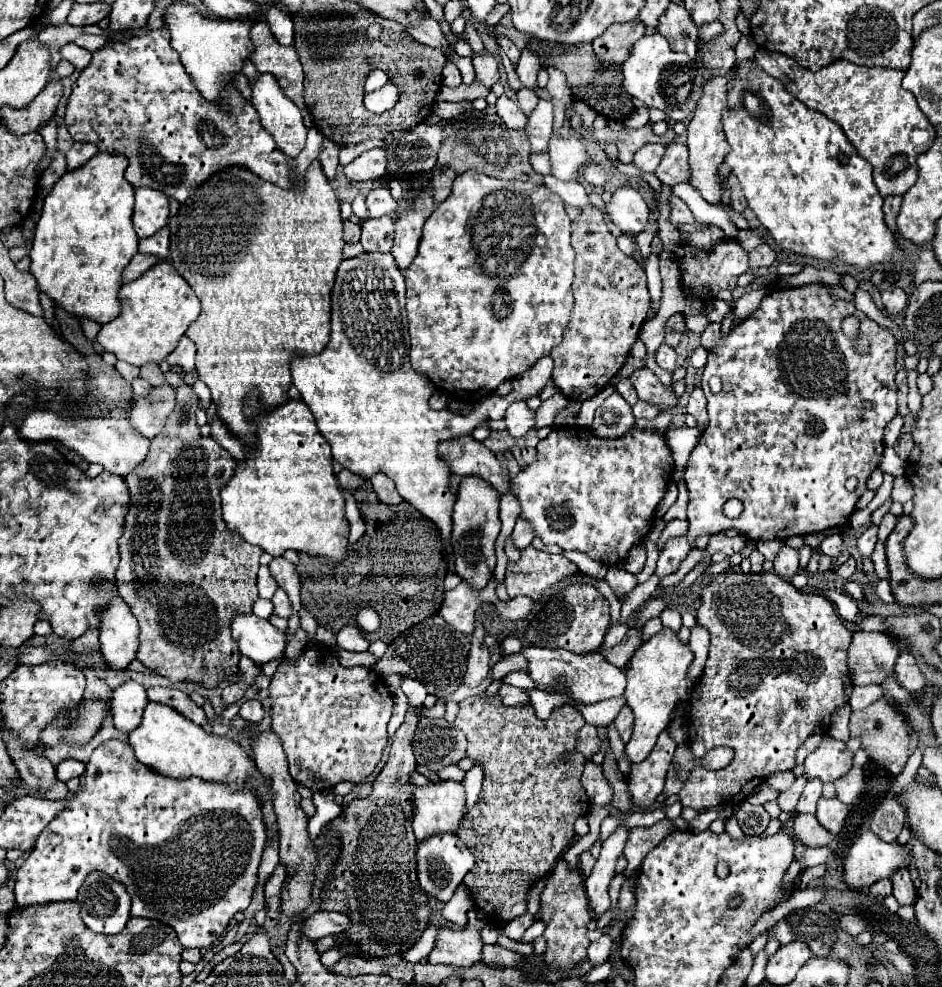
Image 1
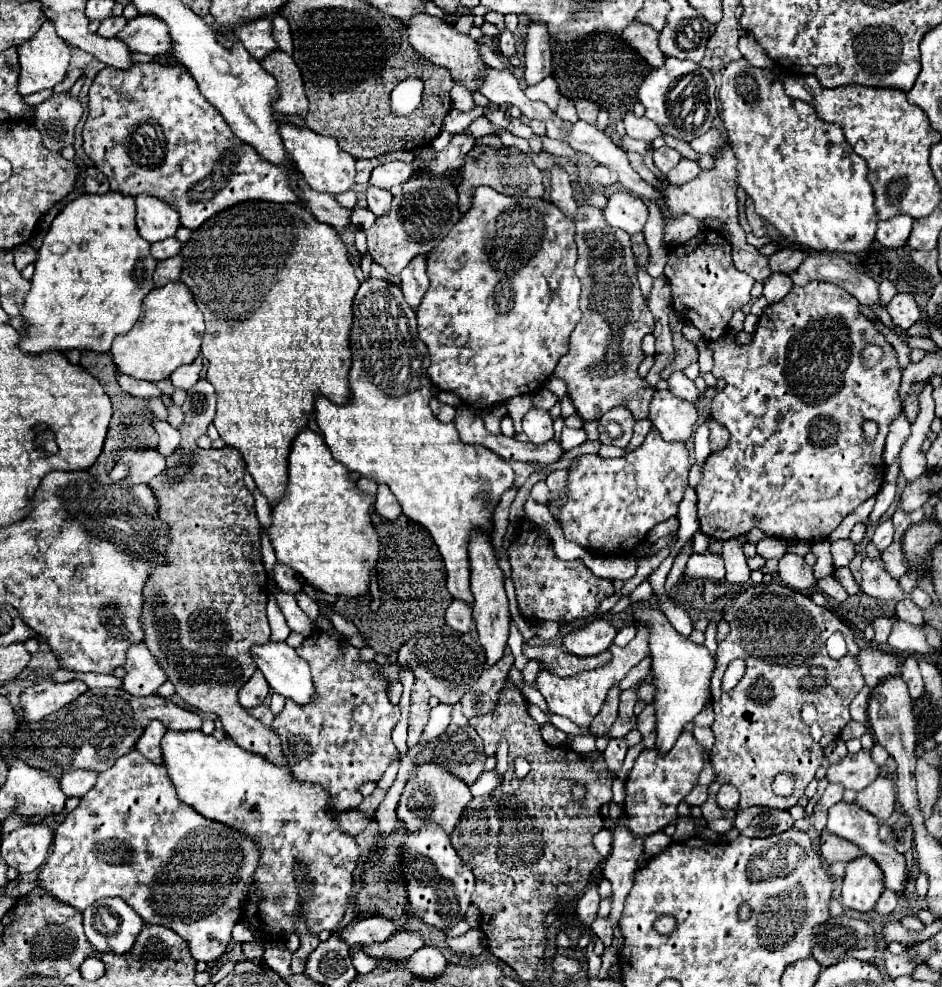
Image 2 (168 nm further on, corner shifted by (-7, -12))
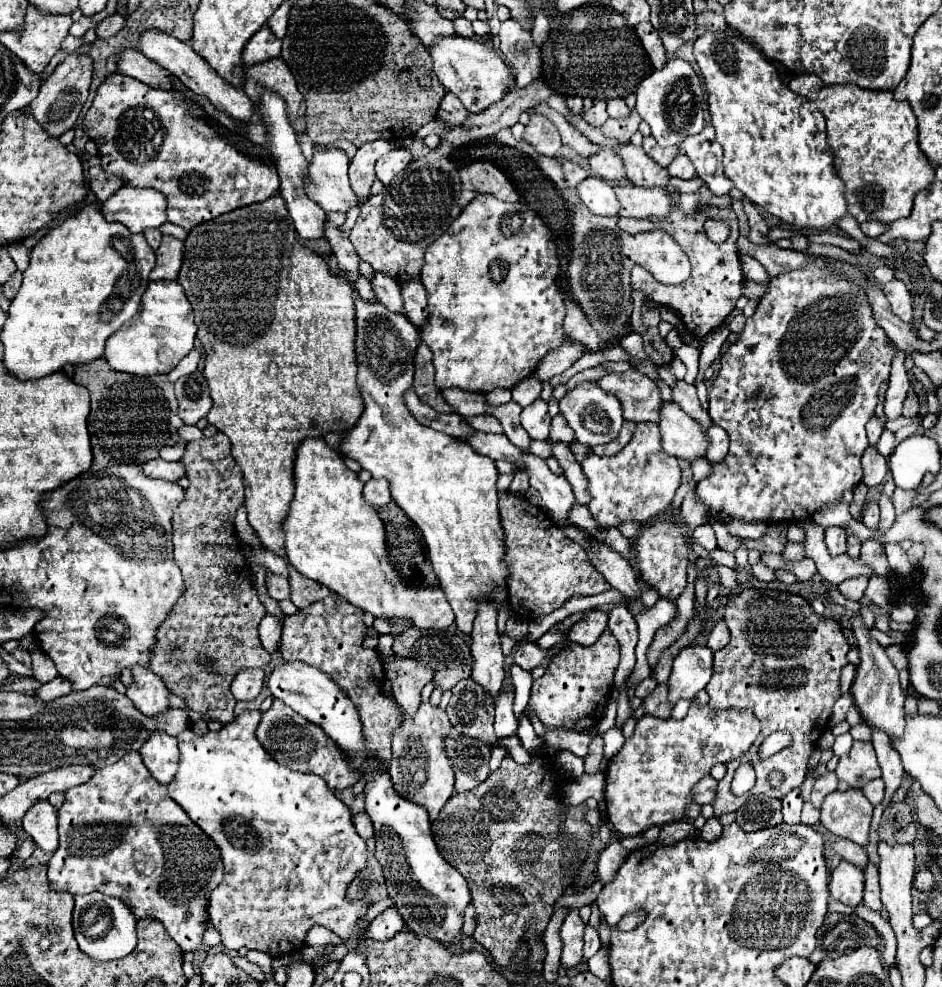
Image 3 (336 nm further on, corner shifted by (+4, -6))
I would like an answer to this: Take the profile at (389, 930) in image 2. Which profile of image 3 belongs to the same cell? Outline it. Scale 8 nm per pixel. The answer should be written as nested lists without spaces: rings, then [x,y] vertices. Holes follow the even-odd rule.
[[[387,908],[377,918],[373,918],[367,926],[367,938],[373,940],[389,940],[403,928],[403,918],[397,908]]]

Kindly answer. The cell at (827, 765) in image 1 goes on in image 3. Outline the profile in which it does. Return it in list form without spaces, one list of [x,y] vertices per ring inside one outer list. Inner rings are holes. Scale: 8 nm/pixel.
[[[853,742],[851,754],[839,758],[835,768],[839,780],[849,782],[851,788],[861,788],[869,780],[881,776],[881,768],[877,764],[877,756],[871,742]]]

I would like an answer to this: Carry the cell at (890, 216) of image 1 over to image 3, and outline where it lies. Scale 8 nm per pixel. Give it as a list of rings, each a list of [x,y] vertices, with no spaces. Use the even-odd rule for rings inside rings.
[[[873,220],[861,224],[861,230],[863,230],[865,236],[881,236],[881,232],[885,232],[887,228],[889,228],[889,224],[885,224],[885,222],[873,222]]]

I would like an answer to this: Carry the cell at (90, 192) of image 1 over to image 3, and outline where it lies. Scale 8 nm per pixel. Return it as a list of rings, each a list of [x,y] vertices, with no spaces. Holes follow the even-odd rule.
[[[99,202],[85,204],[51,226],[31,250],[29,268],[23,272],[23,284],[7,312],[1,332],[1,342],[5,346],[3,362],[7,370],[17,378],[41,378],[61,370],[65,364],[83,364],[101,358],[105,340],[137,314],[153,266],[155,252],[147,246],[145,236],[131,234],[121,222],[103,218]]]

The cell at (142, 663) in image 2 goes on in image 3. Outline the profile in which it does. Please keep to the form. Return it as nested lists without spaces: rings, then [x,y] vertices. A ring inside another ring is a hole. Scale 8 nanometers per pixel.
[[[133,666],[131,676],[133,676],[133,682],[127,686],[125,694],[143,714],[155,716],[169,708],[169,700],[167,700],[169,690],[161,682],[161,678],[153,674],[151,668]]]

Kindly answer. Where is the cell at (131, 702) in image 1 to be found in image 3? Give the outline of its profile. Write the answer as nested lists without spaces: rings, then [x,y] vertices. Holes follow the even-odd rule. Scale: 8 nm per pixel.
[[[153,732],[151,738],[147,738],[147,742],[141,746],[139,754],[143,756],[143,762],[149,768],[149,772],[161,784],[169,784],[173,780],[179,762],[177,738],[165,732]]]

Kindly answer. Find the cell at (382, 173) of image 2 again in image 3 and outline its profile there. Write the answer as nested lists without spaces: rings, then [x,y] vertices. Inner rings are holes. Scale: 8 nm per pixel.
[[[395,148],[395,150],[391,150],[389,154],[385,154],[383,158],[377,160],[377,164],[375,164],[377,178],[383,184],[389,184],[395,174],[399,174],[401,170],[405,170],[409,166],[409,162],[411,162],[409,152],[405,152],[403,148]]]

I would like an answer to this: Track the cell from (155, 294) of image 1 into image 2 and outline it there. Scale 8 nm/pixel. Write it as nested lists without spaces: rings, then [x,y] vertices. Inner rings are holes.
[[[172,282],[162,288],[154,288],[142,304],[142,316],[134,328],[126,334],[116,336],[112,344],[112,360],[122,374],[138,380],[160,382],[170,378],[170,374],[196,360],[200,354],[204,334],[204,316],[198,310],[192,294],[182,282]]]

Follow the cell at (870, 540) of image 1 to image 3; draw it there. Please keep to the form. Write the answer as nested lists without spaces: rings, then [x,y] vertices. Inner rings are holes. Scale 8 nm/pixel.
[[[869,502],[863,514],[863,524],[867,528],[877,528],[879,526],[879,504],[877,502]]]

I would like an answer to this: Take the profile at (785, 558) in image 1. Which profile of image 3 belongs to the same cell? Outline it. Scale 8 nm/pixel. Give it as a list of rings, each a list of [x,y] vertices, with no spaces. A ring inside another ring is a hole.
[[[793,542],[785,544],[785,550],[783,550],[781,556],[783,556],[785,560],[789,560],[789,562],[799,562],[799,560],[803,560],[803,558],[805,558],[805,554],[803,554],[803,544],[793,544]]]

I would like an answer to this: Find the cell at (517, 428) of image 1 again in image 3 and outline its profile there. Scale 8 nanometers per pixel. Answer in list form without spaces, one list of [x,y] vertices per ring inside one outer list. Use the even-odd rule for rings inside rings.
[[[541,398],[521,410],[521,426],[531,436],[531,440],[545,440],[549,436],[549,424],[551,416],[547,412],[547,404]]]

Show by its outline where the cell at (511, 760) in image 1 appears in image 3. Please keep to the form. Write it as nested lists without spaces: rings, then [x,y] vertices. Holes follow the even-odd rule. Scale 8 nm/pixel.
[[[509,754],[477,790],[469,790],[465,794],[455,794],[447,800],[437,820],[431,824],[431,832],[441,856],[455,866],[471,890],[471,904],[475,906],[475,932],[473,938],[483,944],[493,956],[499,968],[521,970],[525,962],[519,960],[519,950],[525,944],[525,932],[543,934],[549,918],[553,914],[555,900],[571,886],[575,878],[575,870],[583,864],[591,838],[593,826],[585,820],[587,804],[571,806],[565,804],[559,796],[561,778],[555,770],[555,762],[549,756],[533,756],[529,764],[517,764]],[[561,840],[569,840],[575,844],[573,862],[569,864],[569,872],[565,872],[565,864],[561,864]]]

